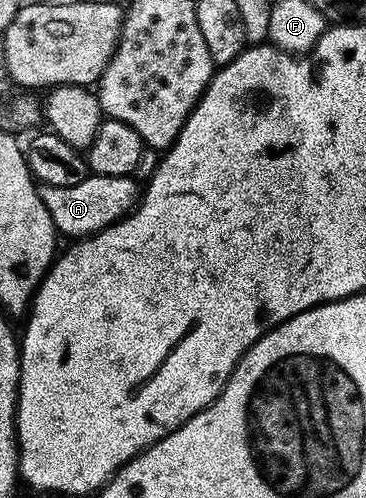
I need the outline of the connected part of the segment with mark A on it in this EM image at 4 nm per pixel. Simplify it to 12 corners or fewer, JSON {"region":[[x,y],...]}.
{"region":[[132,176],[43,186],[61,237],[101,232],[136,207]]}

